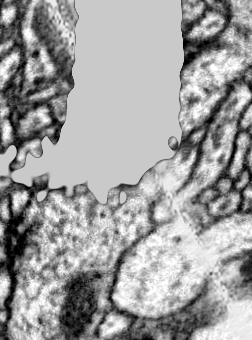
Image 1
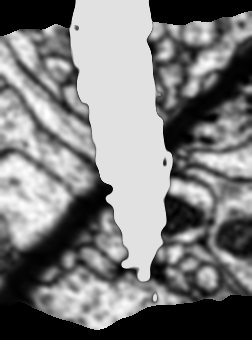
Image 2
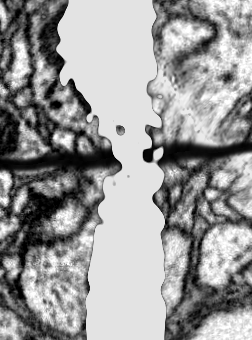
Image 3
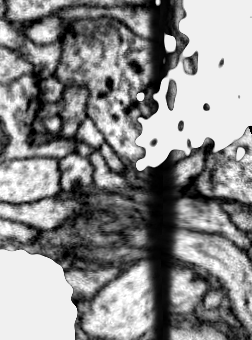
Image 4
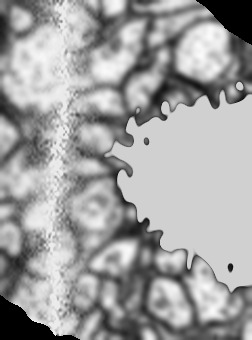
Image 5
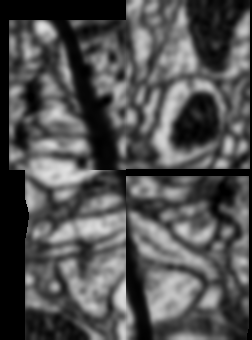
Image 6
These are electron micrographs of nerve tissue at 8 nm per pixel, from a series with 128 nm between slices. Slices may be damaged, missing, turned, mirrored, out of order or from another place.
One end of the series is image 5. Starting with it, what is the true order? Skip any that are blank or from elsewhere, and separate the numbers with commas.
5, 4, 6, 2, 3, 1

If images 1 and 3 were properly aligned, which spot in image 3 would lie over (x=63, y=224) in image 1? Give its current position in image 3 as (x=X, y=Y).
(x=63, y=211)

